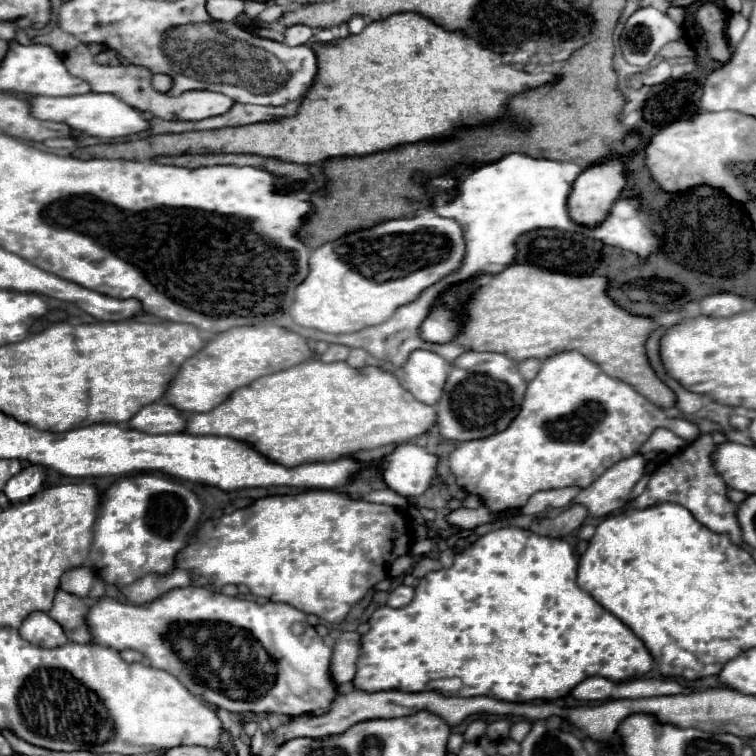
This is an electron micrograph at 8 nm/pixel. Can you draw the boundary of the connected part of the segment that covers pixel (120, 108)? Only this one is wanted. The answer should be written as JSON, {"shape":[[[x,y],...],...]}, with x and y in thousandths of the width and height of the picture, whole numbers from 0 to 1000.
{"shape":[[[114,123],[101,128],[42,128],[40,139],[45,142],[45,152],[50,152],[50,157],[79,163],[85,160],[101,176],[114,176],[135,184],[159,184],[198,171],[198,157],[185,144],[172,142],[169,136],[146,123]]]}

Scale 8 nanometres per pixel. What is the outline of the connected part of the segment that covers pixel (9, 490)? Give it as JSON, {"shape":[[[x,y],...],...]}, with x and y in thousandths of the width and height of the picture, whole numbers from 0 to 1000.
{"shape":[[[37,615],[8,639],[5,652],[16,665],[32,665],[56,647],[56,636],[58,636],[58,620],[50,615]]]}

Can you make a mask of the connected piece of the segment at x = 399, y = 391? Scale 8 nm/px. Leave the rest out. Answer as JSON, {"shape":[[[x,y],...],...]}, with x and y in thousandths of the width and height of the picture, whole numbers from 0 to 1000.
{"shape":[[[410,475],[378,491],[368,491],[339,501],[328,512],[310,517],[304,528],[299,528],[294,536],[288,536],[275,546],[251,549],[251,570],[246,573],[296,575],[331,583],[354,607],[389,618],[407,610],[439,610],[452,602],[466,602],[505,589],[540,586],[548,583],[550,578],[563,575],[574,560],[577,560],[574,538],[550,530],[545,520],[537,517],[516,491],[508,491],[495,483],[468,488],[455,478],[426,480]]]}

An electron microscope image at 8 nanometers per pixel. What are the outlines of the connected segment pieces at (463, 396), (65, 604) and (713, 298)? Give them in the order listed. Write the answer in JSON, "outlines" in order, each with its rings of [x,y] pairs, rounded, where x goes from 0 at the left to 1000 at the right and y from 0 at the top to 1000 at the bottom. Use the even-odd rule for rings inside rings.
{"outlines":[[[[614,464],[598,480],[598,491],[590,501],[587,520],[577,533],[582,573],[590,581],[622,583],[667,570],[675,562],[675,557],[685,549],[693,517],[696,504],[690,501],[685,483],[675,472],[664,467]]],[[[77,782],[71,803],[66,806],[66,816],[85,829],[93,848],[108,853],[124,851],[124,843],[114,829],[114,813],[116,813],[116,800],[111,798],[111,792],[93,787],[87,782]]],[[[950,388],[939,390],[926,398],[926,409],[931,417],[944,417],[944,419],[968,419],[974,414],[984,411],[984,393],[971,390],[971,388]]]]}

